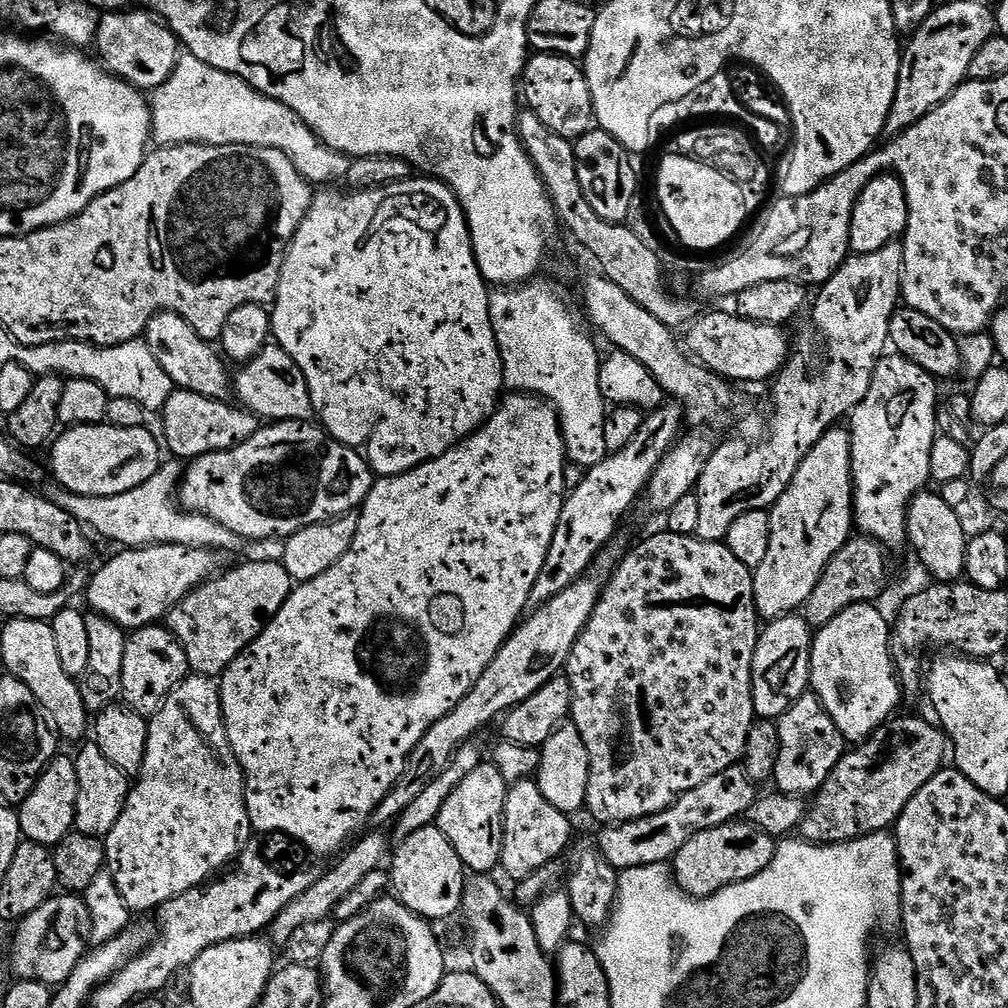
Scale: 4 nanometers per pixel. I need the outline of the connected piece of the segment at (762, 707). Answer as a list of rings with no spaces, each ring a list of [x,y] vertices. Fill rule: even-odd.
[[[789,614],[763,625],[752,663],[752,697],[759,719],[779,721],[788,707],[809,691],[813,635],[814,630],[800,614]]]

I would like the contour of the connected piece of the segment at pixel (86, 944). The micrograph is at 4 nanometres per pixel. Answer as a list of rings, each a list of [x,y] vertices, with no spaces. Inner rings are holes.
[[[76,894],[52,895],[34,914],[19,921],[17,928],[12,940],[12,972],[13,977],[22,980],[37,980],[49,986],[64,984],[90,948],[90,910]]]

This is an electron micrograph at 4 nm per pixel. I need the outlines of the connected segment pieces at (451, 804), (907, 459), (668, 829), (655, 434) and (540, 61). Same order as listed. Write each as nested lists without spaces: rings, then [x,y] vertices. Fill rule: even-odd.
[[[482,762],[478,770],[473,770],[458,782],[454,794],[446,798],[446,806],[438,814],[435,825],[450,838],[450,846],[458,850],[465,869],[472,874],[488,874],[500,862],[502,854],[502,834],[504,833],[504,807],[509,784],[498,774],[491,762]]]
[[[885,354],[874,370],[866,398],[850,414],[852,433],[852,514],[854,524],[865,537],[885,549],[893,550],[908,539],[908,507],[920,492],[929,487],[930,450],[936,437],[936,387],[938,381],[922,366],[899,354]]]
[[[733,766],[706,778],[702,786],[694,786],[682,794],[670,808],[646,818],[628,820],[625,824],[609,824],[601,827],[599,851],[604,853],[606,862],[618,870],[650,866],[651,864],[668,864],[698,834],[707,828],[729,824],[734,819],[743,817],[752,809],[758,795],[757,785],[744,772],[743,767]]]
[[[668,402],[665,408],[658,409],[653,416],[649,415],[645,419],[642,430],[634,434],[634,442],[630,442],[630,446],[626,446],[621,452],[611,453],[602,462],[598,462],[598,466],[587,469],[585,476],[588,477],[573,492],[571,489],[565,495],[562,514],[554,530],[546,562],[542,562],[542,570],[534,581],[534,590],[530,590],[529,609],[540,608],[550,602],[550,598],[562,594],[566,586],[570,586],[591,569],[597,556],[609,547],[608,543],[611,542],[620,519],[631,510],[632,503],[639,496],[641,499],[649,478],[668,449],[676,443],[682,432],[680,424],[684,423],[680,405]]]
[[[545,52],[529,55],[522,77],[522,100],[523,103],[524,100],[528,103],[527,111],[533,112],[546,125],[552,136],[561,136],[575,142],[594,127],[588,76],[583,67],[570,58]]]

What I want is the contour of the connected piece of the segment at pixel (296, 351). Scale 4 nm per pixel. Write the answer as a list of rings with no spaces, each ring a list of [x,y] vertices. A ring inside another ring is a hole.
[[[413,178],[405,180],[403,184],[387,184],[384,189],[366,188],[344,191],[345,193],[339,192],[340,190],[339,187],[328,186],[313,195],[306,218],[288,244],[280,285],[270,308],[270,332],[279,348],[286,350],[286,354],[294,358],[298,370],[302,370],[310,390],[312,411],[324,431],[338,443],[362,450],[364,459],[377,477],[400,476],[403,472],[425,464],[427,460],[446,454],[457,444],[473,436],[500,406],[506,385],[498,342],[494,338],[490,322],[490,288],[476,265],[472,235],[464,211],[460,208],[455,194],[441,180]]]

